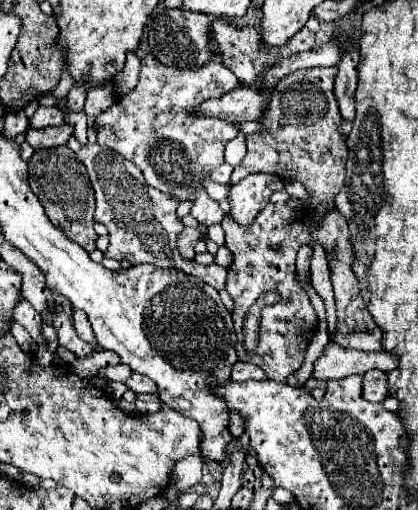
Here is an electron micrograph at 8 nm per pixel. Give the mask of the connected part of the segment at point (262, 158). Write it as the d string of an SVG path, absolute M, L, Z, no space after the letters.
M313 67L287 75L273 89L273 97L261 131L247 135L247 155L235 167L231 185L239 183L251 173L271 173L281 179L297 179L311 195L311 205L317 215L333 209L333 199L345 181L347 145L339 131L341 113L333 95L337 67Z

